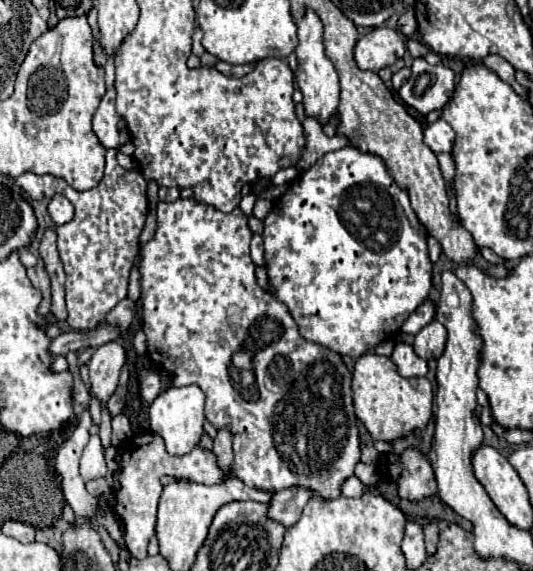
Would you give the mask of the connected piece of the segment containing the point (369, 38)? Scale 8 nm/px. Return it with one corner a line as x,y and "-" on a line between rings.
386,26
374,28
366,36
362,36
356,44
354,56
360,70
378,72
384,66
392,66
406,52
406,44
402,36

